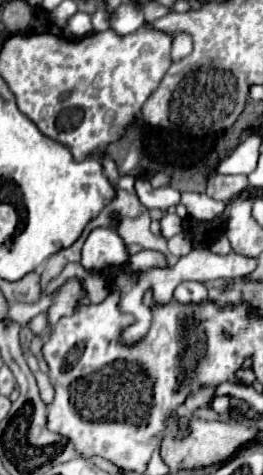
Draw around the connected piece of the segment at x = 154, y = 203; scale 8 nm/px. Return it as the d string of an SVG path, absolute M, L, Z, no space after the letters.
M137 178L135 190L137 190L139 200L141 200L143 206L147 206L147 208L161 208L161 210L167 210L169 206L179 204L179 198L181 198L181 192L175 190L173 186L153 188L153 186L149 184L149 180L145 180L145 178Z

